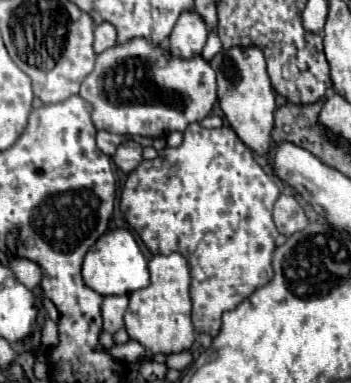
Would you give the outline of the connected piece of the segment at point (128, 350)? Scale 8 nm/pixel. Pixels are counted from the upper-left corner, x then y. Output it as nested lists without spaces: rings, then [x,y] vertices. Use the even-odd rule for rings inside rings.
[[[133,340],[125,342],[123,346],[113,346],[113,348],[105,350],[105,352],[107,352],[109,356],[121,360],[121,362],[133,362],[133,360],[139,360],[139,358],[145,356],[145,350],[141,348],[141,344],[137,344],[137,342],[133,342]]]

